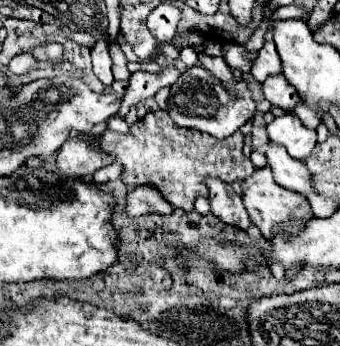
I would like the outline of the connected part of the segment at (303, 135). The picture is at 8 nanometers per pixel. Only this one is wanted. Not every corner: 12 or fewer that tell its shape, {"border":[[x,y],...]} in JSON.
{"border":[[295,113],[267,125],[271,141],[285,145],[293,159],[309,157],[317,133]]}

